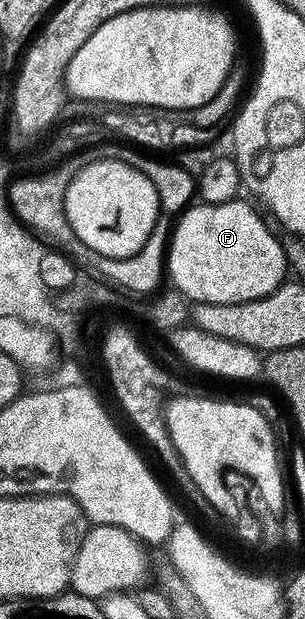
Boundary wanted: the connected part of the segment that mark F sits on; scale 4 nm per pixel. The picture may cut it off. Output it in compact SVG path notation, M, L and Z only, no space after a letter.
M238 198L222 204L194 203L181 212L167 249L167 276L172 287L177 289L190 301L196 302L247 302L269 296L286 279L287 263L283 246L274 232L265 225L262 213L244 204Z

